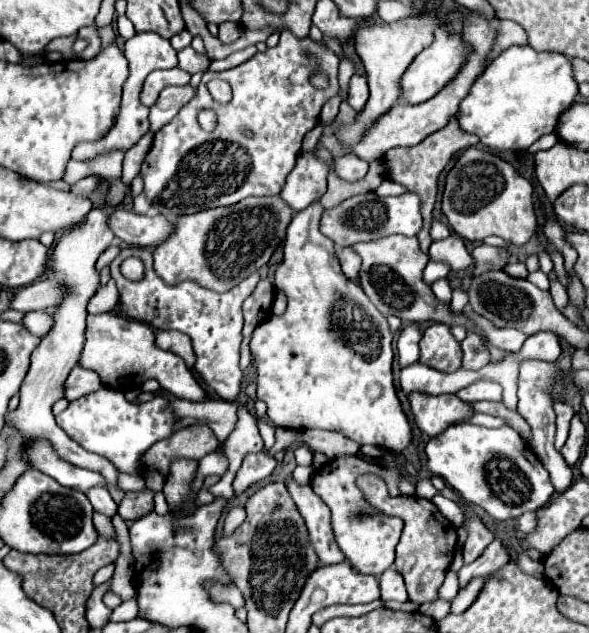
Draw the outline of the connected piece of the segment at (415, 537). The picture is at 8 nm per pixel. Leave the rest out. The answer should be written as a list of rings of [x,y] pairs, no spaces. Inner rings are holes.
[[[373,474],[359,476],[356,483],[369,504],[382,510],[384,514],[398,516],[404,520],[402,538],[396,546],[394,568],[402,574],[410,600],[416,604],[436,600],[438,588],[442,586],[446,570],[454,556],[454,546],[456,546],[456,538],[458,538],[456,530],[450,526],[450,522],[446,518],[438,520],[438,510],[436,510],[436,506],[432,506],[430,500],[424,500],[418,496],[391,497],[385,482]]]

